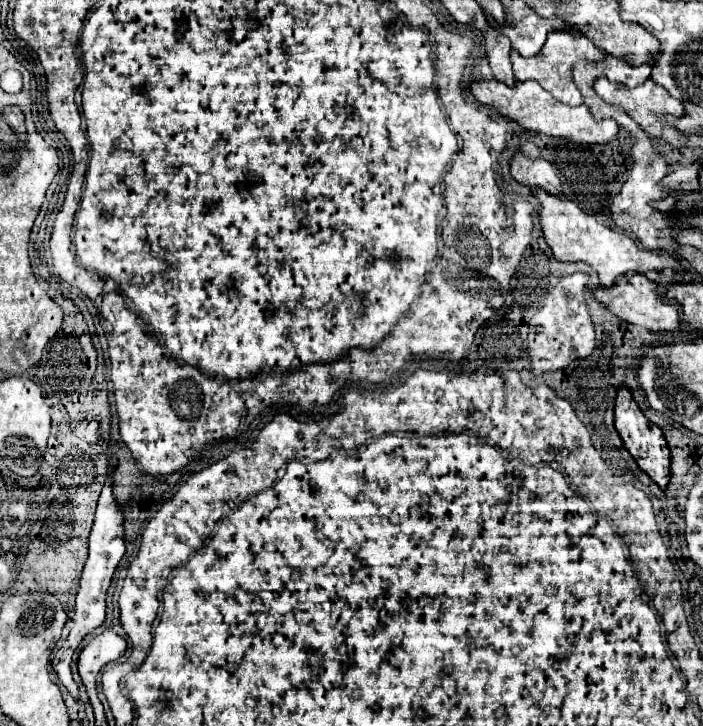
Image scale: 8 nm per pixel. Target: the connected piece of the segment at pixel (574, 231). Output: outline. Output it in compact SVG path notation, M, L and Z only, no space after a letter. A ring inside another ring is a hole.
M530 189L530 193L540 201L538 211L540 227L548 247L552 249L554 259L562 263L576 263L576 261L588 263L598 273L598 281L602 287L610 287L620 275L636 269L652 269L652 271L662 271L664 267L670 267L674 271L680 269L680 263L672 255L642 249L630 235L626 235L624 231L616 231L612 227L604 227L592 215L584 213L574 201L550 195L544 189Z

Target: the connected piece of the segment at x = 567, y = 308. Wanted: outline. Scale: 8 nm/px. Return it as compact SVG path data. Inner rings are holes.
M574 273L574 275L566 275L558 281L558 285L552 289L546 305L530 319L528 325L528 357L530 357L530 373L534 377L544 375L546 371L558 371L568 367L574 359L586 359L592 355L594 351L594 325L586 307L586 297L588 293L588 275L584 273Z

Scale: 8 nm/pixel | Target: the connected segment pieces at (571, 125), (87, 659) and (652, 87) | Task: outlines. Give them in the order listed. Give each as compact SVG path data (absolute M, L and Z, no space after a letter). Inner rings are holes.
M480 79L470 83L470 93L484 105L490 105L494 109L498 109L504 117L514 119L516 123L520 123L524 129L528 131L540 131L552 137L566 137L574 143L610 143L616 133L618 133L618 125L614 119L594 119L594 115L590 113L588 105L578 105L578 107L570 107L564 105L560 101L556 101L548 91L544 91L540 87L540 83L536 81L516 81L514 87L508 87L500 81L492 79Z
M106 629L104 633L96 635L80 653L78 657L78 673L82 677L82 683L86 685L86 693L88 697L96 697L96 677L100 673L100 669L122 657L126 651L126 641L116 635L112 629Z
M600 77L600 79L594 81L594 89L596 89L596 93L598 93L602 99L606 99L608 103L622 107L622 109L624 109L638 125L642 125L644 131L646 131L650 137L654 137L654 139L658 139L658 137L662 135L662 123L666 121L666 115L674 115L674 117L682 117L682 115L684 115L684 105L682 105L682 101L674 99L664 87L660 87L660 85L654 83L652 79L646 79L642 85L638 85L638 87L634 87L634 89L628 89L628 87L624 87L624 85L618 85L618 87L616 87L616 83L608 81L606 77Z

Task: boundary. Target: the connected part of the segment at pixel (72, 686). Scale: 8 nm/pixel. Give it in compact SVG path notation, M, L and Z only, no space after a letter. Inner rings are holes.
M112 477L106 479L104 489L100 493L98 499L98 509L96 509L96 519L92 525L92 533L90 533L90 557L86 561L86 567L82 571L82 579L80 579L80 591L76 595L76 609L74 609L74 617L72 617L72 629L68 639L64 641L64 645L56 651L54 659L52 659L52 667L58 673L62 685L70 691L72 697L78 697L78 685L72 679L72 671L70 671L70 661L74 651L78 649L80 641L94 629L98 629L104 623L104 615L106 615L106 591L110 587L114 569L118 567L120 559L124 557L126 545L124 545L124 513L118 507L118 501L112 493Z

